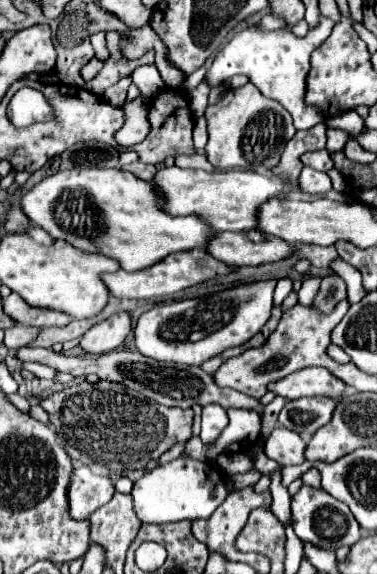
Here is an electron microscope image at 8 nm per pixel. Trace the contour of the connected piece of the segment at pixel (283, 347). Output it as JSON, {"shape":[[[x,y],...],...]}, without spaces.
{"shape":[[[343,300],[337,304],[337,308],[329,314],[329,316],[321,316],[315,310],[295,304],[293,308],[285,310],[277,328],[271,332],[271,336],[267,338],[267,342],[261,348],[251,348],[245,350],[241,356],[229,358],[227,362],[221,364],[221,368],[215,372],[215,382],[219,386],[227,386],[233,388],[237,392],[243,392],[247,396],[259,398],[267,392],[267,384],[285,378],[287,374],[293,374],[301,368],[309,368],[309,366],[321,366],[327,368],[329,372],[333,372],[333,376],[339,376],[345,384],[347,384],[347,376],[353,372],[361,372],[359,368],[355,368],[355,364],[337,364],[335,360],[331,360],[327,356],[327,346],[331,344],[329,336],[331,330],[341,322],[341,318],[345,316],[345,312],[349,310],[349,302]]]}

